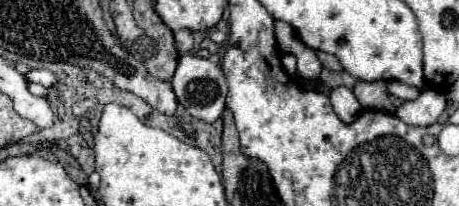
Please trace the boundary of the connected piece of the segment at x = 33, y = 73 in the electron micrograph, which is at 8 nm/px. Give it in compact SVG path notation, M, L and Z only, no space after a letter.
M30 70L30 72L26 74L26 80L36 82L36 84L42 84L42 86L46 86L46 88L58 84L58 78L56 78L54 72L50 72L50 70Z

